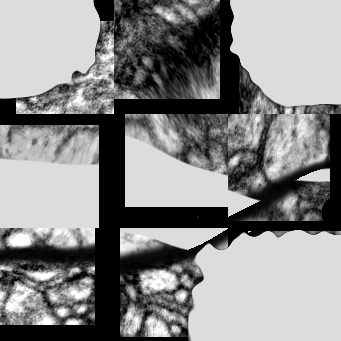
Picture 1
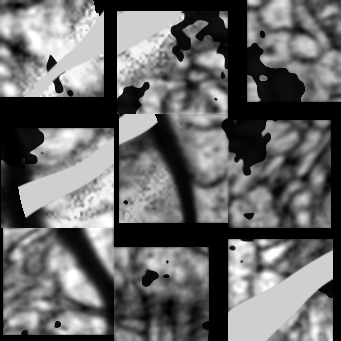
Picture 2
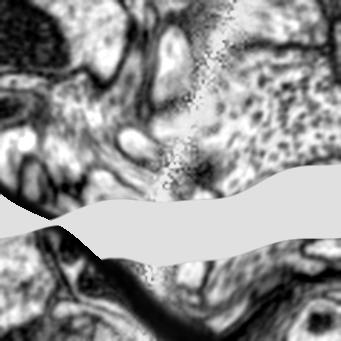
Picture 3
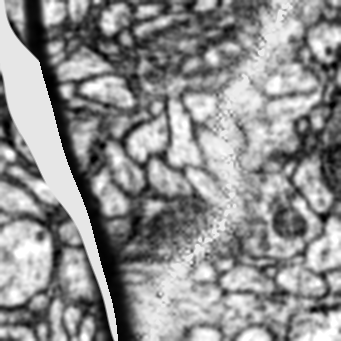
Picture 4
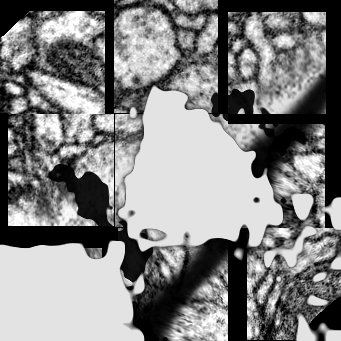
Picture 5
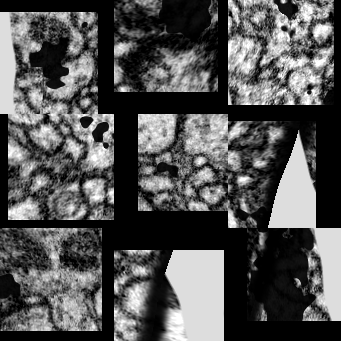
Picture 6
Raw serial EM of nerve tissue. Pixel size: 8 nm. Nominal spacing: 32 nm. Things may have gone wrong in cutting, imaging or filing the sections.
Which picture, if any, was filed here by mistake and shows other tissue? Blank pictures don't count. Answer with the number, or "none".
3

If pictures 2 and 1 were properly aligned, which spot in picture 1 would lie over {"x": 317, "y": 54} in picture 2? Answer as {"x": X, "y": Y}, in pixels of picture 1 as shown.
{"x": 8, "y": 242}

